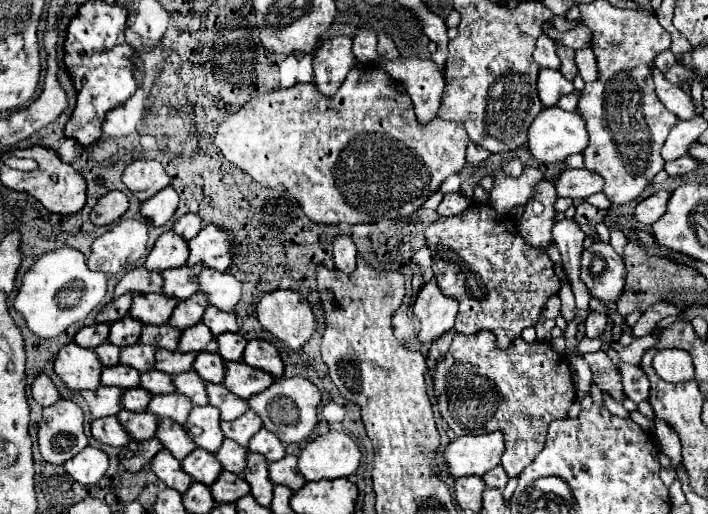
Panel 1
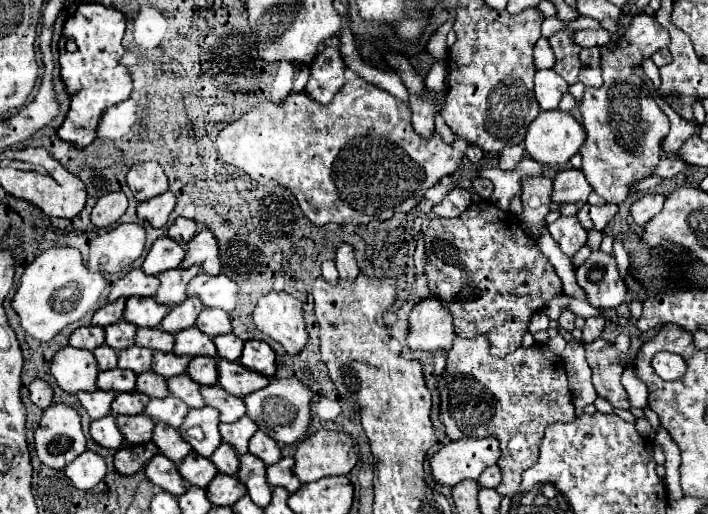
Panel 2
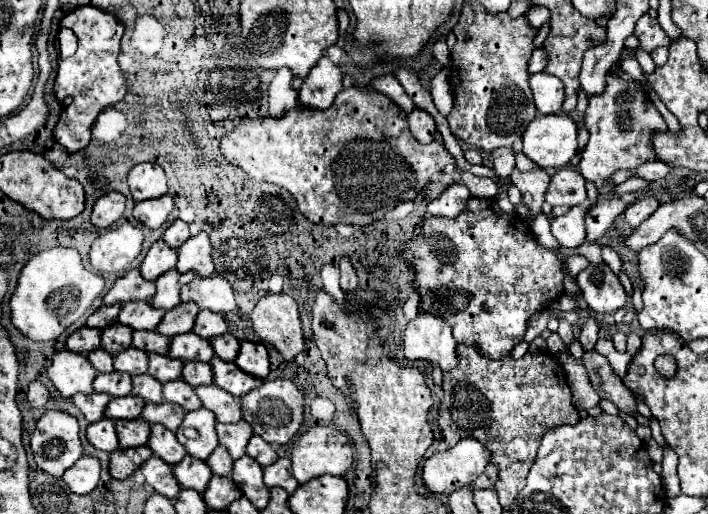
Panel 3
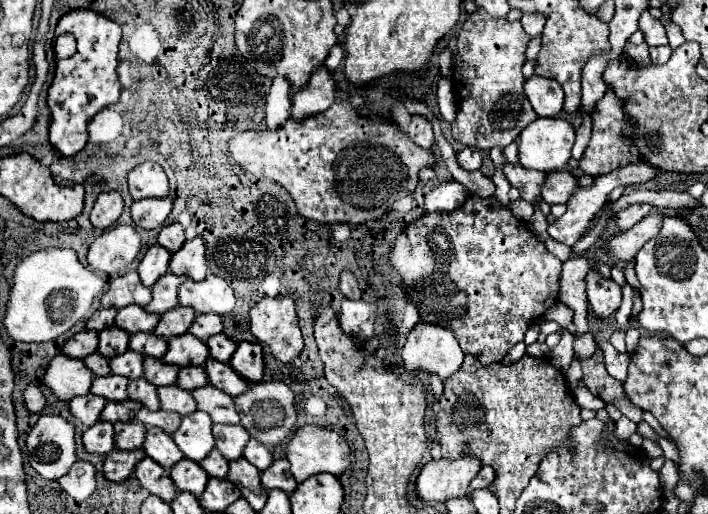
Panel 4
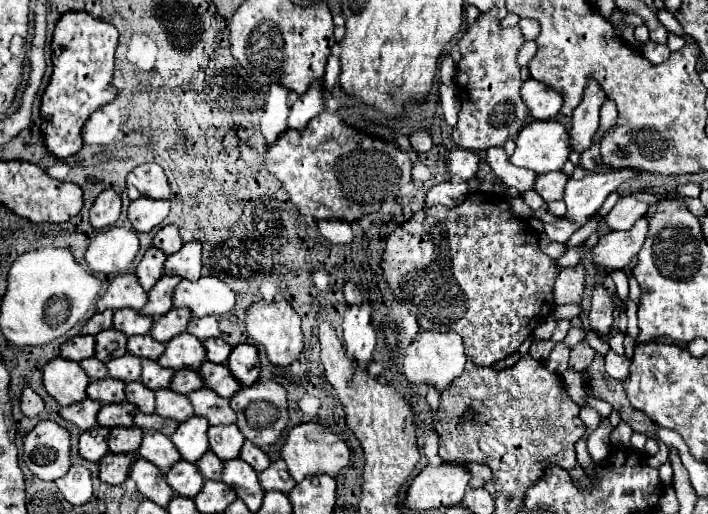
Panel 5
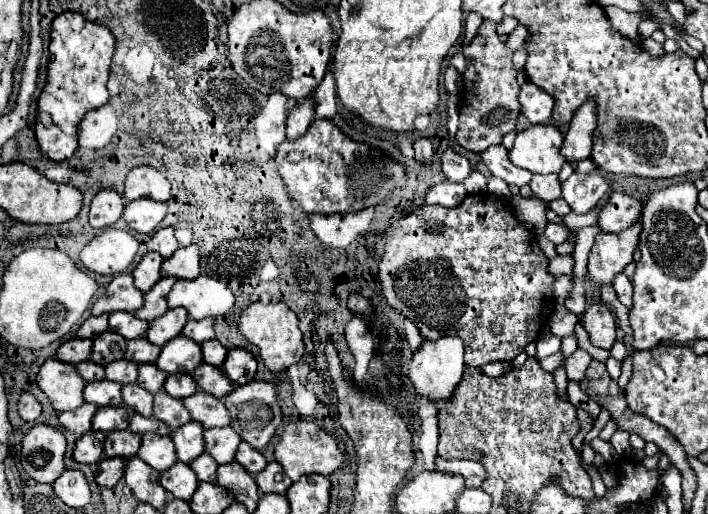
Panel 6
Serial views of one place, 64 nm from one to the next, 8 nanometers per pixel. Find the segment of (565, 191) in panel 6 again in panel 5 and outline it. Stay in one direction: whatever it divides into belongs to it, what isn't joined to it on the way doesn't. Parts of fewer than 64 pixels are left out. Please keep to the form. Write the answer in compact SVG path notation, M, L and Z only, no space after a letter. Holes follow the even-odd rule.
M624 168L624 172L612 172L612 170L608 170L608 172L604 172L604 174L602 174L602 172L586 174L582 180L570 178L568 184L566 184L566 192L564 192L564 202L566 202L566 206L568 206L568 212L566 212L566 216L560 218L560 222L554 220L552 224L546 224L546 226L544 226L546 236L548 236L550 240L554 240L554 242L566 244L566 242L570 240L570 236L572 236L578 228L582 228L582 226L600 210L602 202L606 200L606 196L608 196L610 192L614 192L622 182L630 182L630 180L638 178L640 174L642 174L642 172L632 172L632 168Z

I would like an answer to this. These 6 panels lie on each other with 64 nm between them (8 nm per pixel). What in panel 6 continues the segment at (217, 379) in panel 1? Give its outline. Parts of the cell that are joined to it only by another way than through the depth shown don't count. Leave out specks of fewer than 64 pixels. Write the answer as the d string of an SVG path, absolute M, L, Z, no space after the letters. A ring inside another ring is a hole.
M188 374L188 376L168 376L164 390L174 398L186 398L186 396L192 396L198 390L198 384L196 384L196 380L192 380L192 374Z

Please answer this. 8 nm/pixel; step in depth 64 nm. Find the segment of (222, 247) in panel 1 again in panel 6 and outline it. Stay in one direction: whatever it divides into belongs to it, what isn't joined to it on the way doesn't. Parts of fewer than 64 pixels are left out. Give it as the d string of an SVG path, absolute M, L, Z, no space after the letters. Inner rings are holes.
M190 244L190 246L178 248L168 260L164 260L162 276L174 276L174 278L186 278L186 280L200 276L200 250L198 250L198 246Z

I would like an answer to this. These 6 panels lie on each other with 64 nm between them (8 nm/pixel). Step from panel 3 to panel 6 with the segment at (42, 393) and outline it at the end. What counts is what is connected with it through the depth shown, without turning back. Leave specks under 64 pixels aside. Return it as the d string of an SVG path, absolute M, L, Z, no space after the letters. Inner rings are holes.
M22 392L20 402L18 402L18 414L20 414L24 420L32 422L32 420L36 420L36 418L40 416L40 412L42 412L40 402L38 402L30 392Z

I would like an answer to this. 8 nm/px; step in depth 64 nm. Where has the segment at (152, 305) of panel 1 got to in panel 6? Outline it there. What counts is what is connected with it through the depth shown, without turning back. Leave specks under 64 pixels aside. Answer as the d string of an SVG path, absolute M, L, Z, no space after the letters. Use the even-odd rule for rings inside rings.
M112 312L110 314L110 330L122 334L126 340L144 336L148 332L148 322L136 318L132 312Z

